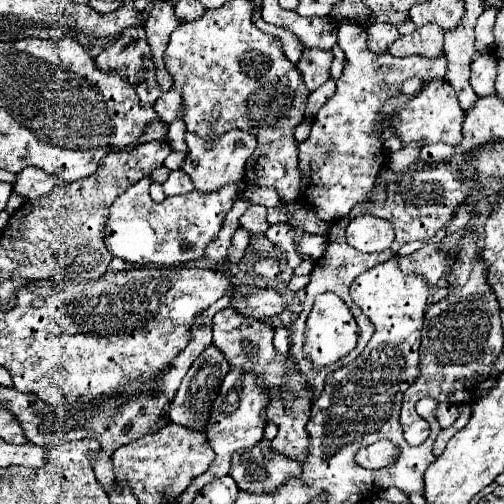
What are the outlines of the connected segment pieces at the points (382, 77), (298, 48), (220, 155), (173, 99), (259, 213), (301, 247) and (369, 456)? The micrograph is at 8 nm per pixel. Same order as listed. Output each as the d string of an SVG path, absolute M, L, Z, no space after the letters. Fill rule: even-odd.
M348 20L338 26L338 46L346 52L346 62L342 76L336 80L336 94L318 110L310 138L300 142L302 196L326 222L348 216L356 204L370 198L376 186L376 176L386 160L378 137L382 102L398 96L398 88L406 78L420 76L428 82L444 78L446 74L444 56L442 60L424 60L420 56L394 58L390 54L370 52L366 46L366 30Z
M256 20L256 26L258 26L262 32L280 38L282 50L284 50L286 58L288 58L292 64L296 64L296 62L300 60L300 56L302 56L302 52L304 52L304 46L300 44L300 40L296 40L296 36L292 36L292 34L290 34L288 30L284 30L284 28L270 26L270 24L266 24L264 20Z
M228 130L226 134L222 134L218 138L202 140L202 136L188 132L186 144L188 144L190 152L188 152L188 158L182 166L182 170L192 178L196 190L212 192L212 190L218 190L220 186L224 186L226 182L240 180L244 176L244 164L256 150L256 136L242 132L242 130Z
M168 90L168 92L164 92L158 100L156 100L156 104L154 104L154 108L156 108L156 112L160 114L160 118L162 118L162 122L172 122L174 120L174 116L177 115L179 107L182 103L182 98L180 96L180 92L177 90Z
M252 204L248 206L248 210L242 214L240 218L240 226L244 230L248 230L250 234L262 234L268 230L268 222L266 222L266 208Z
M304 232L296 242L296 250L314 260L318 260L324 254L324 248L326 248L326 238L318 236L318 234Z
M380 440L368 448L362 448L356 454L356 462L364 468L382 468L396 458L396 448L388 440Z

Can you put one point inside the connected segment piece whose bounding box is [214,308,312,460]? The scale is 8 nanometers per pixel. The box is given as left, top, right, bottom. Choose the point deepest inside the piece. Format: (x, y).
(247, 343)

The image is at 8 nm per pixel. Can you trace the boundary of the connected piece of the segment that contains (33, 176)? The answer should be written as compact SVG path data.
M28 166L24 168L24 172L16 174L16 182L14 182L14 192L22 198L40 198L48 192L52 192L52 188L56 188L60 184L60 180L40 168Z

